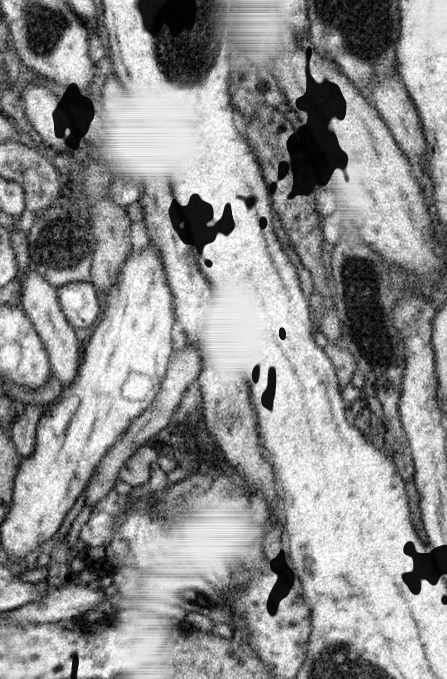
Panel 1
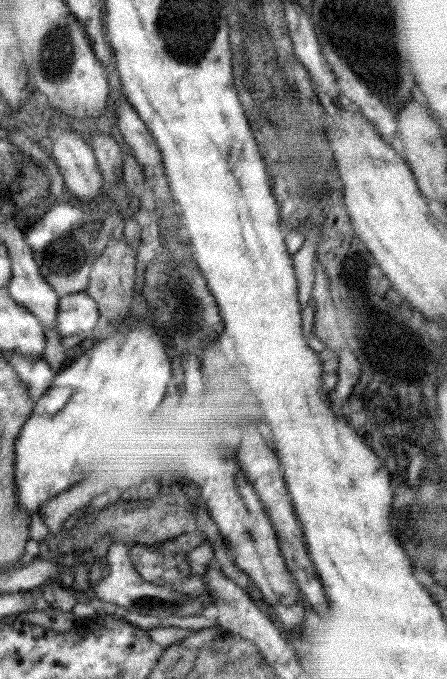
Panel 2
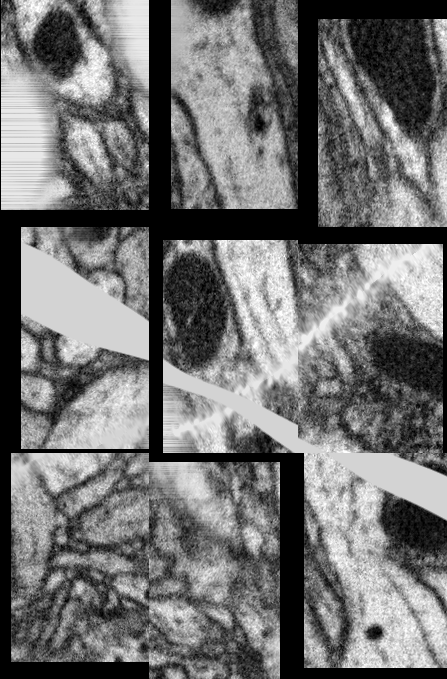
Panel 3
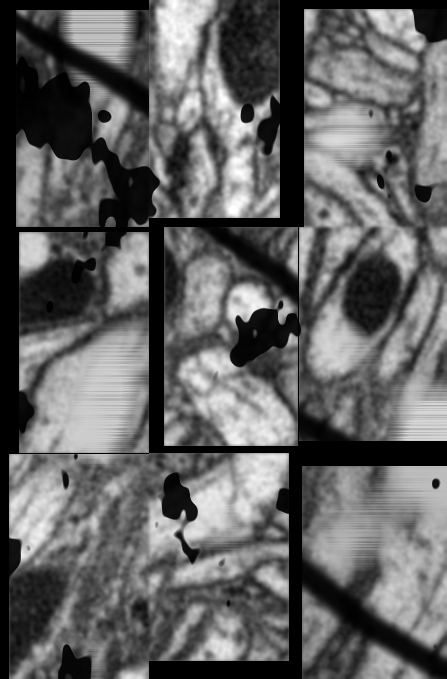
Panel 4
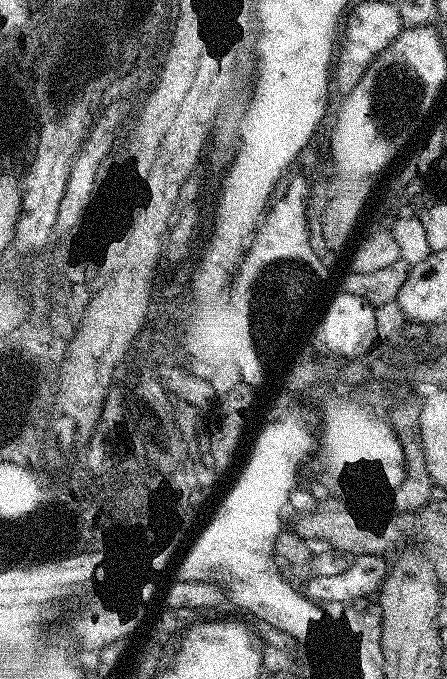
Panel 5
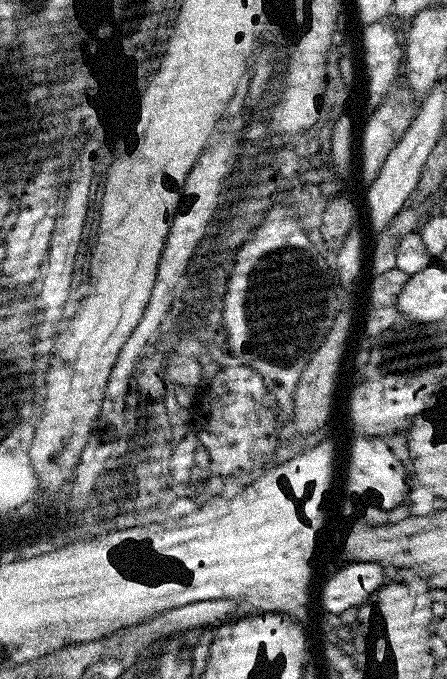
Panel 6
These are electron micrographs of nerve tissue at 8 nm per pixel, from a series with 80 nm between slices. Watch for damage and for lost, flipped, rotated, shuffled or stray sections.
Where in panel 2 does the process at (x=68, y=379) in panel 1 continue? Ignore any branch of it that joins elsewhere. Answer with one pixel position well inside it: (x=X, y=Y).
(x=28, y=288)

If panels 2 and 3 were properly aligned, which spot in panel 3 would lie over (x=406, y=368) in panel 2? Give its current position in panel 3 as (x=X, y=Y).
(x=412, y=375)

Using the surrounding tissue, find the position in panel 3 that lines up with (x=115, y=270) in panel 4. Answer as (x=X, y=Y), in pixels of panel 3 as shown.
(x=363, y=494)

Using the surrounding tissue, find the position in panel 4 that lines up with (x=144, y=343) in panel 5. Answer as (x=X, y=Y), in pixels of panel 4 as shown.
(x=145, y=543)

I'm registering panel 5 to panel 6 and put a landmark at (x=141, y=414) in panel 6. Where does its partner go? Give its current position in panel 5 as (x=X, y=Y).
(x=149, y=427)

